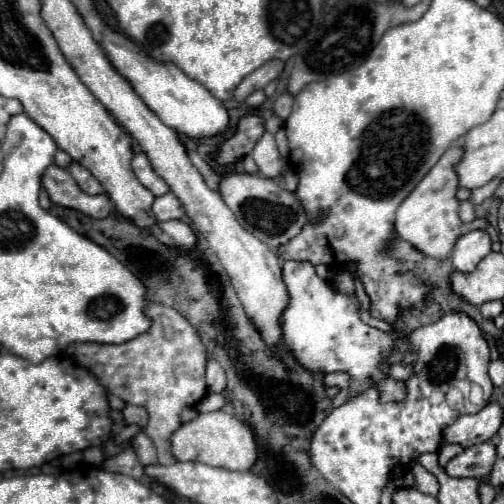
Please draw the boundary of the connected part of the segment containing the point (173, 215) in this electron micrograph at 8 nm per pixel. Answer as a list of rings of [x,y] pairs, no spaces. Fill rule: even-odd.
[[[172,193],[156,197],[154,203],[152,203],[152,213],[154,213],[156,221],[160,221],[160,223],[184,217],[184,209],[182,209],[180,201]]]

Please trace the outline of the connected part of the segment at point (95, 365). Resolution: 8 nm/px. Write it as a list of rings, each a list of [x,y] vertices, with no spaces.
[[[150,303],[146,317],[152,321],[150,329],[122,345],[98,345],[98,343],[74,343],[66,349],[66,355],[86,367],[102,387],[118,395],[124,403],[144,407],[148,411],[148,437],[158,449],[158,463],[176,463],[170,453],[170,435],[180,427],[180,413],[184,407],[196,405],[206,395],[206,383],[202,381],[206,369],[206,351],[196,335],[194,327],[174,309]]]

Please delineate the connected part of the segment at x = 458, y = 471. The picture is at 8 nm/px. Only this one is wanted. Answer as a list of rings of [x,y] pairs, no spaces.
[[[480,443],[464,449],[460,455],[448,461],[444,467],[450,477],[474,477],[488,479],[492,465],[496,461],[496,449],[490,443]]]

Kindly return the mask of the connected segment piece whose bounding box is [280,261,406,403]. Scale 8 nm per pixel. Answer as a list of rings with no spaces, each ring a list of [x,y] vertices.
[[[284,261],[282,275],[290,295],[290,303],[284,309],[284,315],[280,315],[284,349],[288,349],[294,359],[312,373],[348,373],[350,397],[364,393],[368,387],[376,387],[382,403],[404,401],[406,383],[382,369],[384,359],[394,353],[394,335],[366,325],[360,319],[360,303],[356,297],[342,299],[340,293],[334,293],[334,287],[316,273],[312,263]]]

